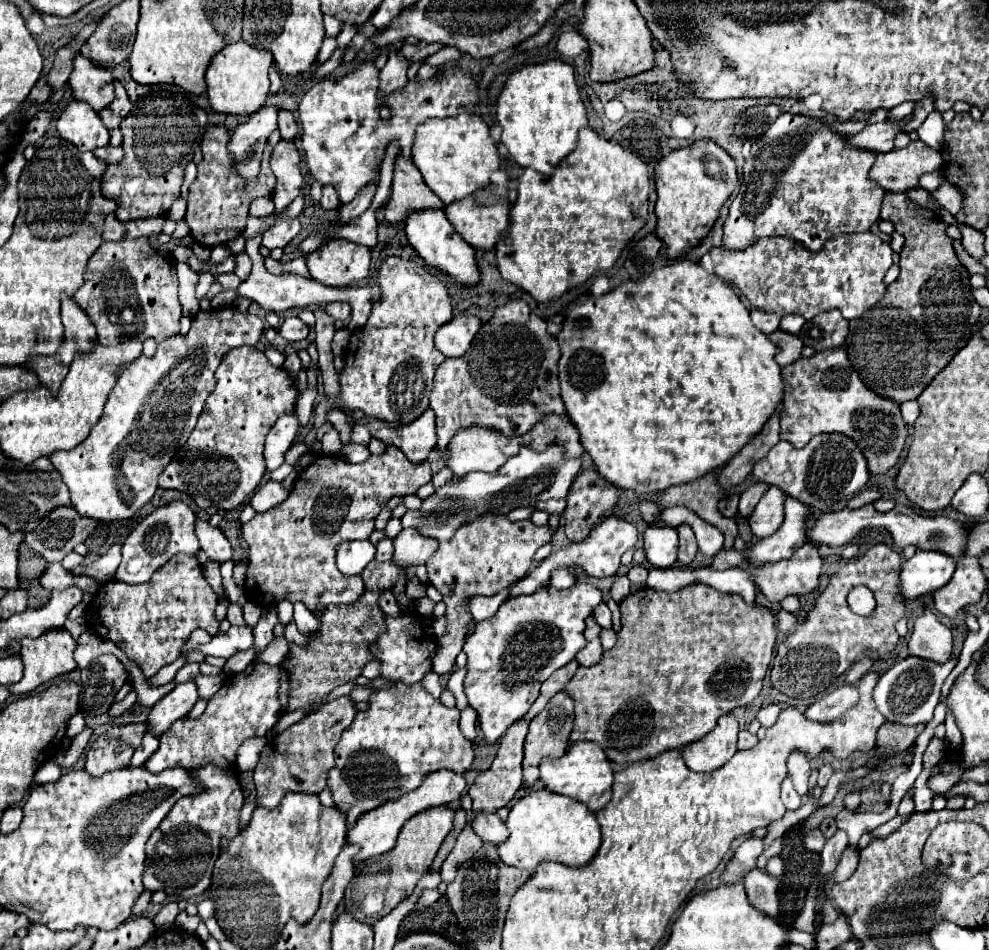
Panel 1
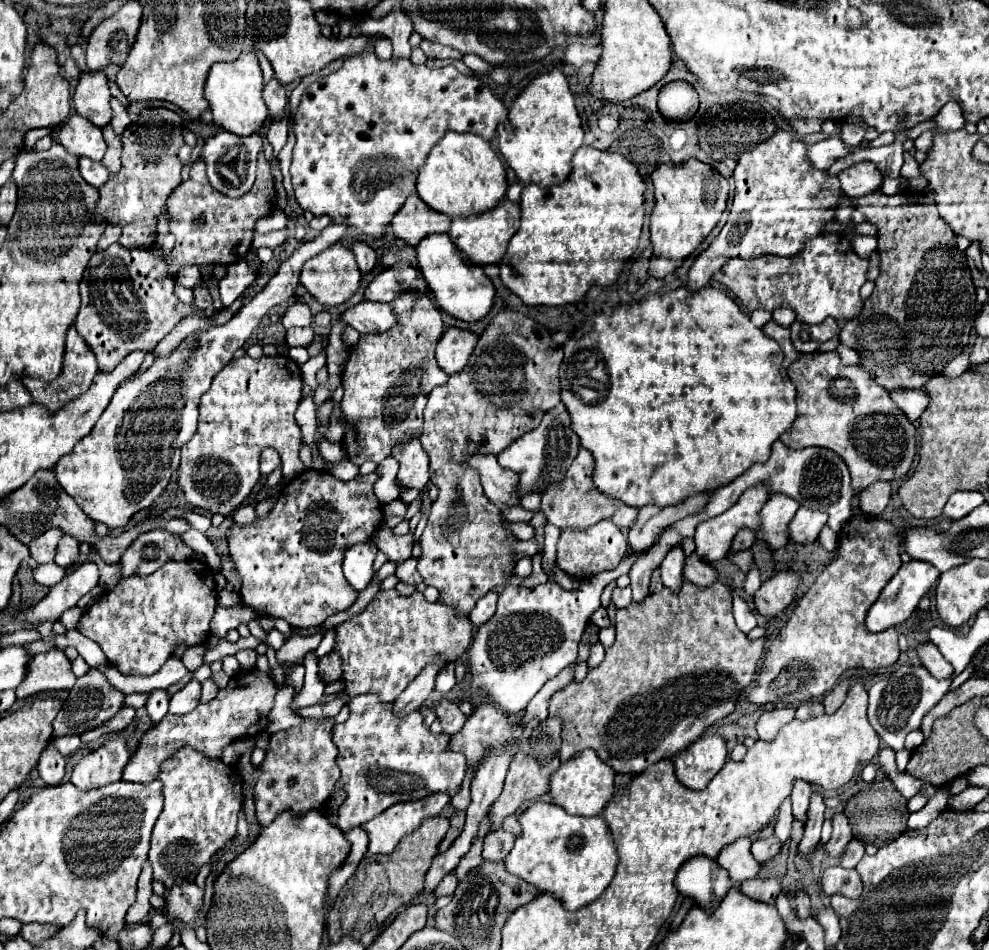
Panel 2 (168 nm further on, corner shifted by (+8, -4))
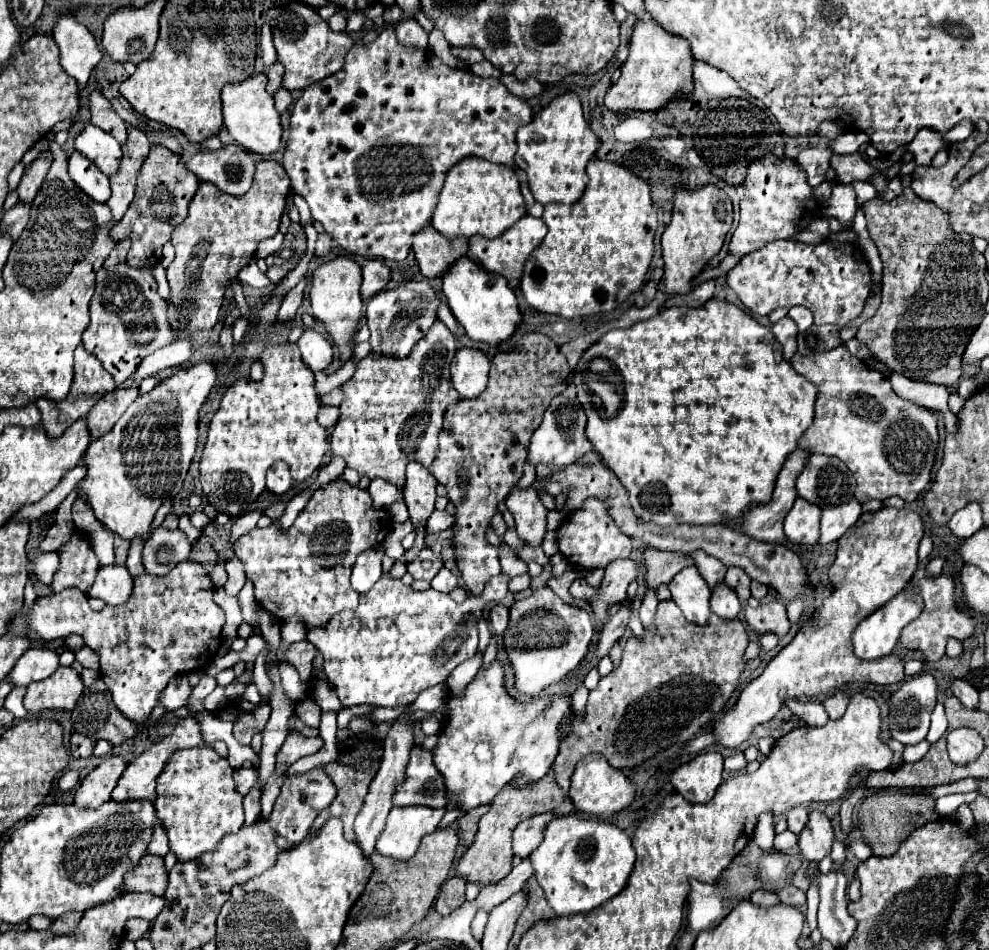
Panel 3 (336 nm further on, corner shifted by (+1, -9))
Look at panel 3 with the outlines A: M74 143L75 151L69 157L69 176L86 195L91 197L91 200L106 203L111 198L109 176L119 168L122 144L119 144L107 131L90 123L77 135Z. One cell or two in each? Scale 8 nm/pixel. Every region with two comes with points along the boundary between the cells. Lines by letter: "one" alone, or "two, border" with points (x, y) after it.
A: two, border (75, 150), (82, 153), (108, 176)

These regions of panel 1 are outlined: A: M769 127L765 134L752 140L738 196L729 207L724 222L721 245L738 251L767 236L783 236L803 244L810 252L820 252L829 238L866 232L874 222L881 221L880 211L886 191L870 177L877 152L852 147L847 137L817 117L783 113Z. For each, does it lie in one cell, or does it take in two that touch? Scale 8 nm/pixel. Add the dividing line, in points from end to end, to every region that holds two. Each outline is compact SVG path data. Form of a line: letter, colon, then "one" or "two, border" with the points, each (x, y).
A: one

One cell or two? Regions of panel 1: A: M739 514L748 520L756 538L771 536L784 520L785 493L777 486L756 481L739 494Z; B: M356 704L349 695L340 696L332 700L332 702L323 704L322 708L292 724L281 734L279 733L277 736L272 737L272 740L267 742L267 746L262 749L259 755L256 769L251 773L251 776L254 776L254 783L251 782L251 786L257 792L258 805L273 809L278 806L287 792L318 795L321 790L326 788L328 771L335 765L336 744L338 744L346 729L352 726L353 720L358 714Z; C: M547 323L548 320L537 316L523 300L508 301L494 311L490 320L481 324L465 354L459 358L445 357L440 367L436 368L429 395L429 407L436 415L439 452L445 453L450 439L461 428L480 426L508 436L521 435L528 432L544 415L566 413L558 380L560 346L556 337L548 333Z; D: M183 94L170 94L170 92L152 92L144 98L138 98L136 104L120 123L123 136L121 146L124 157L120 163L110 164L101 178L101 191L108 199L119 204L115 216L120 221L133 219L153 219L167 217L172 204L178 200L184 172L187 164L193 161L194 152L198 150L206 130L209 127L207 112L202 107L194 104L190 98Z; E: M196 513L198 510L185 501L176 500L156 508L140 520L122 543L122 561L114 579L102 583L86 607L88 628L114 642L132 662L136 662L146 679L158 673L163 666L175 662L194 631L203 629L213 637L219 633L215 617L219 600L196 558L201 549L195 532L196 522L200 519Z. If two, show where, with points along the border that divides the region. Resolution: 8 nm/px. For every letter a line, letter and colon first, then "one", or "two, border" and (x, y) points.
A: two, border (769, 486), (756, 503), (746, 518)
B: one
C: one
D: one
E: two, border (195, 555), (181, 552), (175, 553), (143, 582), (127, 583), (114, 579)

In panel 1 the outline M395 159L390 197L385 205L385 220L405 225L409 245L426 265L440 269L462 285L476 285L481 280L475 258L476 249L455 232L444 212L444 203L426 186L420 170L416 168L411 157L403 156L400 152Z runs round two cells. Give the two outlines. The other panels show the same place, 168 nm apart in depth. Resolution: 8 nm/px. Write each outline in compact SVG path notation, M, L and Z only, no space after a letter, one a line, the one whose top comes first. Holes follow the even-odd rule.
M400 152L395 159L390 197L385 205L385 220L403 223L404 217L412 210L445 209L444 203L426 186L411 157Z
M441 208L412 210L404 217L406 238L426 265L435 267L455 278L462 285L476 285L481 279L475 258L476 249L462 240Z

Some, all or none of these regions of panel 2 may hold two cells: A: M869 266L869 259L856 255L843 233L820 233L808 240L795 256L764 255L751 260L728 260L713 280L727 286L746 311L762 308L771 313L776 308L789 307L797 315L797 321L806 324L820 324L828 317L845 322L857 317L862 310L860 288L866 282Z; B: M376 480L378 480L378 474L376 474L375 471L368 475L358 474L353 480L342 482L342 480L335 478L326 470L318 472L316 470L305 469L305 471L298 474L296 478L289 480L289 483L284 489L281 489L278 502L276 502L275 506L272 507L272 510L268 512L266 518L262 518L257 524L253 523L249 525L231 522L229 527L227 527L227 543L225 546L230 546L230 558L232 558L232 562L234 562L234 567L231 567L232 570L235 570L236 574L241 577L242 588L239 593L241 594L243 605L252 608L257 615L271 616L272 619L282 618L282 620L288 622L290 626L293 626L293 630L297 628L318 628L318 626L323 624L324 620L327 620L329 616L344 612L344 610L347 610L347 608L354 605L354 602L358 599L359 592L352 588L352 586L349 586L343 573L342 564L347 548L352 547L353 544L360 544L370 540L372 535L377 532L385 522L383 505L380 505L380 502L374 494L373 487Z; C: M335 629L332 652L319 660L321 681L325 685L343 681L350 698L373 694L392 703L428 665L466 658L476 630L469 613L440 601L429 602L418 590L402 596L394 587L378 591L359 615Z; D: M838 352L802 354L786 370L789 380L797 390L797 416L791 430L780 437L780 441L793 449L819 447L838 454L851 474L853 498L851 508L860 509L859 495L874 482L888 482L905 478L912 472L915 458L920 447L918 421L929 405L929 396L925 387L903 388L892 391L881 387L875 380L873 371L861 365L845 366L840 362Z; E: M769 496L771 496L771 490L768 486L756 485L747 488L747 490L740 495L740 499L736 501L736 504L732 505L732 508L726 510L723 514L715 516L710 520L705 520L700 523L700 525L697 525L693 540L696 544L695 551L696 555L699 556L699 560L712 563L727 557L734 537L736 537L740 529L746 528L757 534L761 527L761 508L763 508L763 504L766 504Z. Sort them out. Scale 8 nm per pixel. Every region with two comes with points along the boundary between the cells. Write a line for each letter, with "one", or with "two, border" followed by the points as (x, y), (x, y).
A: one
B: one
C: two, border (332, 651), (339, 656), (341, 661), (340, 679)
D: two, border (889, 391), (889, 395), (897, 407), (912, 422), (917, 424)
E: one

